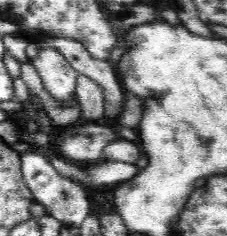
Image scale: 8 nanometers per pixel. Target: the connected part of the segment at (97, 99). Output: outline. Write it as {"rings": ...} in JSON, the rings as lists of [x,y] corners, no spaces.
{"rings":[[[78,74],[76,96],[82,119],[86,123],[101,123],[105,117],[103,89],[89,77]]]}

